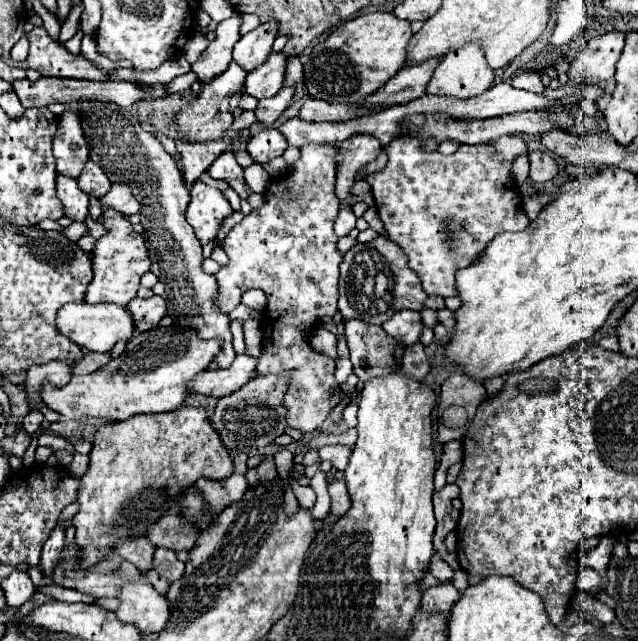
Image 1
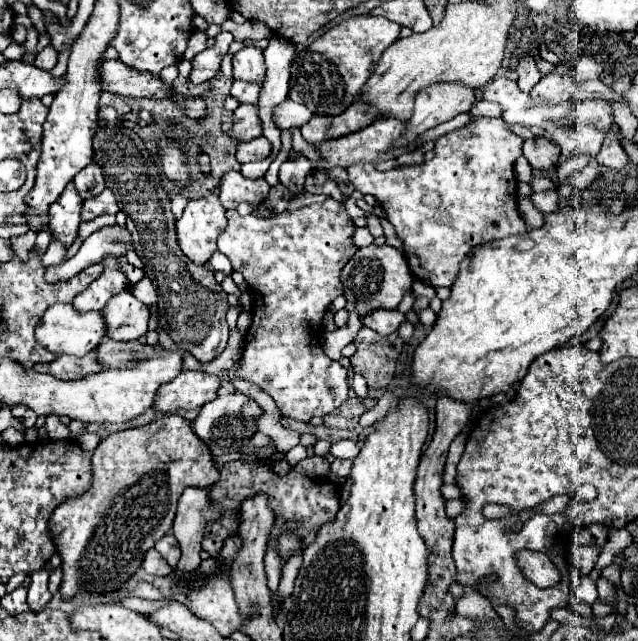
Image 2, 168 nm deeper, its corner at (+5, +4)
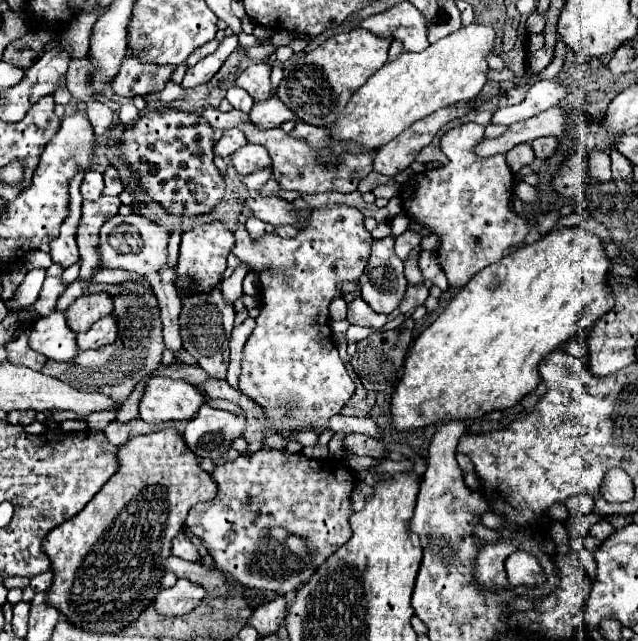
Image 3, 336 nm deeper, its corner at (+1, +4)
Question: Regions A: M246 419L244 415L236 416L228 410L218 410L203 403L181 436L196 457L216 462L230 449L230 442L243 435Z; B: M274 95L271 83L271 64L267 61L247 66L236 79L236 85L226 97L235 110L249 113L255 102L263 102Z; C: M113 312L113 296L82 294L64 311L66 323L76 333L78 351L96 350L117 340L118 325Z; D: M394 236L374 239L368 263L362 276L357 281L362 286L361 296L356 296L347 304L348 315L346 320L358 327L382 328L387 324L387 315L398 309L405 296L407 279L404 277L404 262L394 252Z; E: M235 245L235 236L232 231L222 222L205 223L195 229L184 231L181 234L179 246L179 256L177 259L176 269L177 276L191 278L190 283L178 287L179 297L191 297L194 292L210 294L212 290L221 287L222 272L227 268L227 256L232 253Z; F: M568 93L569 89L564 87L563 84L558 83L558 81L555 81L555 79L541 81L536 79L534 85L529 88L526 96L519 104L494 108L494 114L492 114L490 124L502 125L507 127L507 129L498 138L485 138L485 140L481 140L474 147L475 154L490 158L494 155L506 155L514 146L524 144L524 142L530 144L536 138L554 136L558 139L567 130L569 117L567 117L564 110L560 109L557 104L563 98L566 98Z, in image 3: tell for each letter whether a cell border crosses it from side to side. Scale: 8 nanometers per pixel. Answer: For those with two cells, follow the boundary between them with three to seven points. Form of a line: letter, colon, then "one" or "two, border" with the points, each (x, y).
A: one
B: two, border (235, 86), (241, 87), (254, 103)
C: two, border (111, 313), (98, 319), (86, 331), (76, 333)
D: two, border (360, 297), (375, 311), (386, 315)
E: one
F: two, border (557, 105), (550, 106), (524, 120), (515, 121), (507, 127)

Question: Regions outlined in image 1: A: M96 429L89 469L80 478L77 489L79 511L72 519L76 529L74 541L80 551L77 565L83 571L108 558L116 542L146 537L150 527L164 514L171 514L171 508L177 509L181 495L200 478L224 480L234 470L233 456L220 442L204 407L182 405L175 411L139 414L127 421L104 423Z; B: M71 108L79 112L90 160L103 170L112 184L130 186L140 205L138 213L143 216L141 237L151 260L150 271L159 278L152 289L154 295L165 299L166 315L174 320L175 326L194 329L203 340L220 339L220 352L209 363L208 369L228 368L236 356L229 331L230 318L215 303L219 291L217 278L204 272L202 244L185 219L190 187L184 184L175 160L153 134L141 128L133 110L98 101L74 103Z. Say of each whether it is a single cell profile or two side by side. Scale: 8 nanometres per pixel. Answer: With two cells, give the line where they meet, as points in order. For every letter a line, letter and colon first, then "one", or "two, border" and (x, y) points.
A: one
B: one

